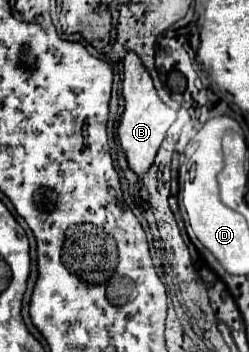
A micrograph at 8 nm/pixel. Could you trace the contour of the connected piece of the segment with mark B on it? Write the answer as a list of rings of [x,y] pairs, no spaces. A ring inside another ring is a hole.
[[[128,53],[124,57],[122,97],[124,97],[124,115],[122,115],[122,121],[118,127],[120,145],[126,153],[126,161],[128,161],[130,169],[136,175],[144,175],[150,169],[150,165],[152,165],[152,161],[154,161],[154,157],[156,157],[156,153],[166,137],[166,131],[176,121],[176,111],[172,111],[170,107],[166,107],[160,101],[160,97],[152,85],[152,77],[144,69],[144,65],[136,53]]]

